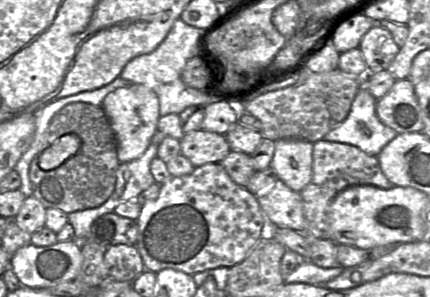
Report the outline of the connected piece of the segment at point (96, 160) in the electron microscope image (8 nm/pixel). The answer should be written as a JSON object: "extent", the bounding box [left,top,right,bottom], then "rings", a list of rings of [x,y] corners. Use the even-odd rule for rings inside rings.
{"extent":[29,102,119,214],"rings":[[[84,102],[70,103],[50,121],[42,135],[38,152],[30,164],[29,178],[33,186],[33,197],[45,209],[58,209],[66,214],[97,208],[113,194],[119,164],[116,137],[102,106]],[[65,134],[76,134],[80,138],[79,151],[55,169],[49,171],[41,169],[39,155]]]}

